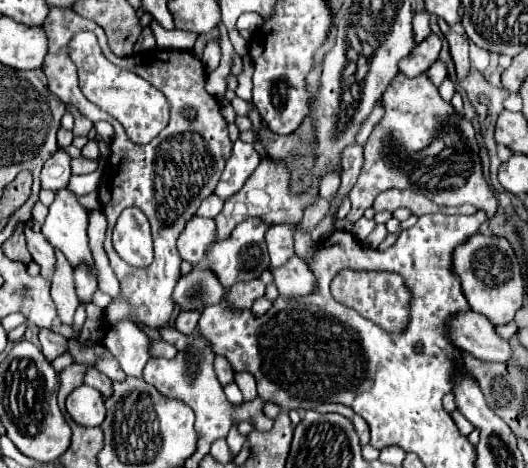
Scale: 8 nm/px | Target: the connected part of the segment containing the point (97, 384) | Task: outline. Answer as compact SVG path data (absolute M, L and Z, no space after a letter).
M89 368L89 370L87 370L83 382L89 384L89 386L93 386L93 388L97 388L105 398L109 398L109 394L113 392L111 380L109 380L105 374L101 374L99 370L95 370L95 368Z

